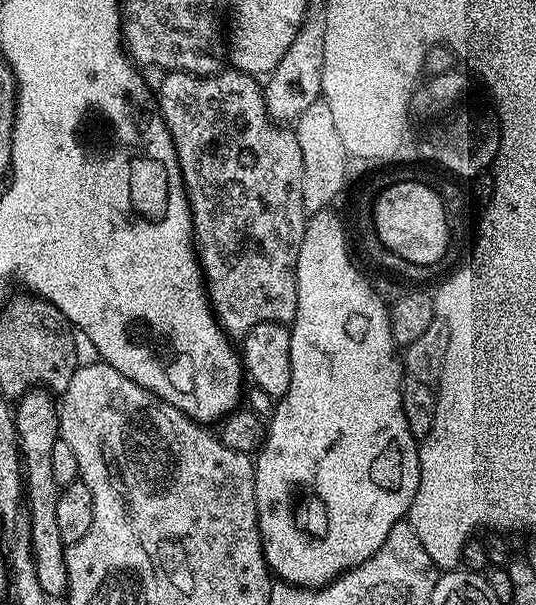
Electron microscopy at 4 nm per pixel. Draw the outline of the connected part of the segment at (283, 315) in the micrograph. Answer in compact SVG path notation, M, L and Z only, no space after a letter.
M172 70L158 88L158 107L160 116L168 124L168 129L174 142L174 150L178 158L180 173L184 179L184 189L188 195L188 209L192 212L192 235L194 247L198 253L200 270L204 273L204 283L208 290L208 298L212 302L212 310L225 333L232 338L242 338L254 326L262 322L291 325L296 317L298 294L296 293L296 263L298 250L302 246L306 211L302 200L302 151L298 138L291 127L281 126L269 116L264 105L262 84L257 77L249 76L247 72L221 70L210 76L195 76L189 72Z

